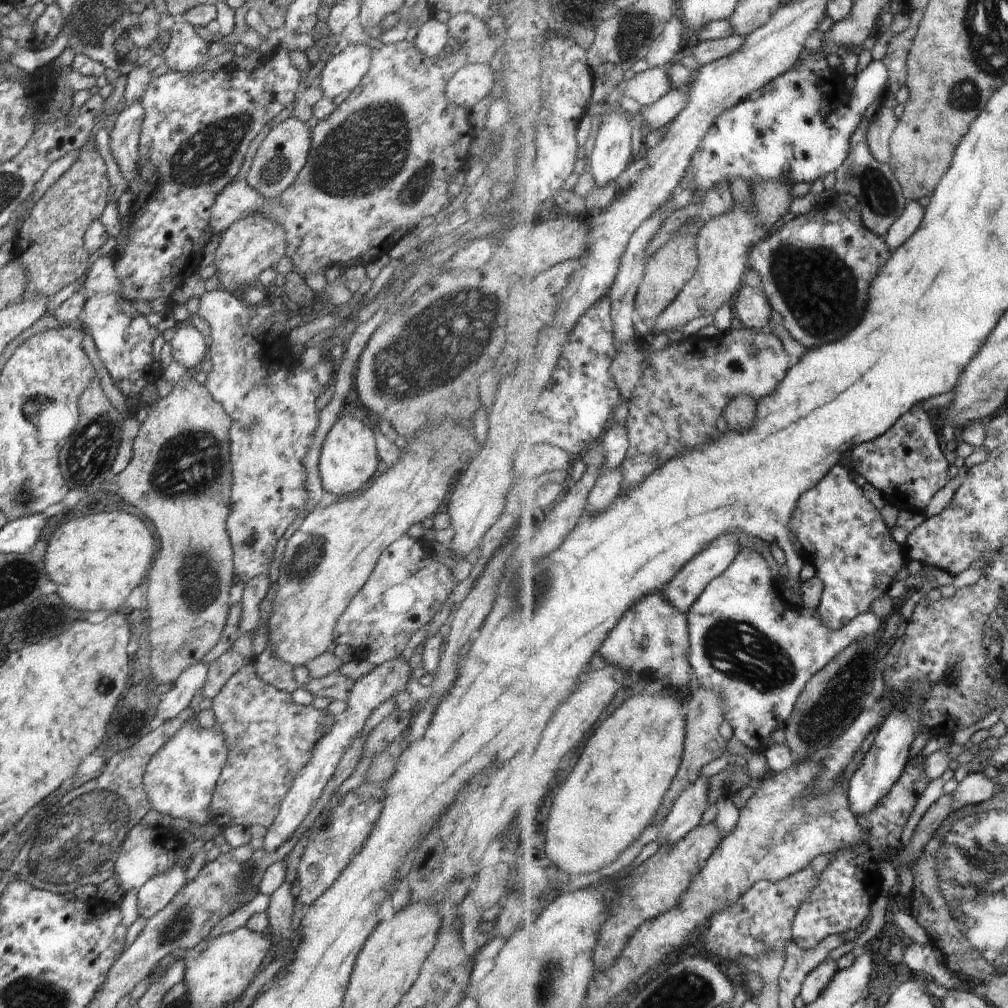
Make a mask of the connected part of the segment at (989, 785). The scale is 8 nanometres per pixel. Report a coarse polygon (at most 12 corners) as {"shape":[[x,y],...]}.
{"shape":[[969,774],[953,792],[955,810],[996,796],[996,780]]}

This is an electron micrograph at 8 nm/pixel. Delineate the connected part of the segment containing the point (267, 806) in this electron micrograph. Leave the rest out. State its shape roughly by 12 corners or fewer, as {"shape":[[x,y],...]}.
{"shape":[[253,662],[213,698],[228,744],[208,806],[268,829],[330,733]]}

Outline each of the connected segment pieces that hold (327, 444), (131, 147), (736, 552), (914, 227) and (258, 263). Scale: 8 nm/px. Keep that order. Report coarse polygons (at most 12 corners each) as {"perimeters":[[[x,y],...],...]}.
{"perimeters":[[[340,416],[322,444],[322,486],[338,498],[377,475],[375,436]],[[142,102],[126,107],[110,135],[110,152],[128,183],[138,172]],[[739,534],[718,538],[666,588],[690,613],[706,588],[736,562]],[[910,201],[887,235],[893,253],[920,231],[926,207]],[[252,214],[222,232],[219,290],[242,297],[286,255],[280,224]]]}

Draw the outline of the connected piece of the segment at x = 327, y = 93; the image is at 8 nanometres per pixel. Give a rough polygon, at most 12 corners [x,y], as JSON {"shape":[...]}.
{"shape":[[365,44],[328,60],[316,83],[333,100],[353,92],[370,69]]}

